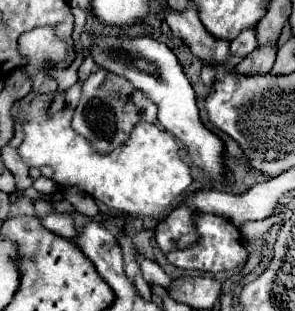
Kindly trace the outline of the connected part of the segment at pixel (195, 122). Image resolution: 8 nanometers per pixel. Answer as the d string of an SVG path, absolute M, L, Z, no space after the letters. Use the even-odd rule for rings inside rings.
M96 37L92 43L92 55L100 67L126 77L128 81L132 81L136 85L136 89L144 91L158 105L158 121L162 123L162 127L186 145L190 159L206 173L208 179L212 179L212 181L222 179L222 175L224 175L222 141L202 125L202 121L198 117L194 89L192 89L190 81L186 79L176 55L164 43L158 43L148 37L136 37L136 39ZM138 61L146 61L148 71L138 69L136 67Z

